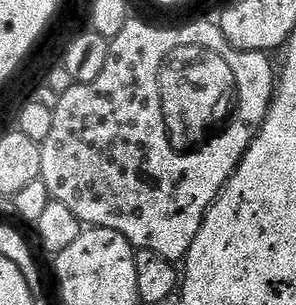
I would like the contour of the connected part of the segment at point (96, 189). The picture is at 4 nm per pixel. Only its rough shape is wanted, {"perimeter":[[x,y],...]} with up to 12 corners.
{"perimeter":[[129,18],[52,109],[40,179],[81,224],[180,261],[238,165],[180,129],[248,91],[212,21]]}

